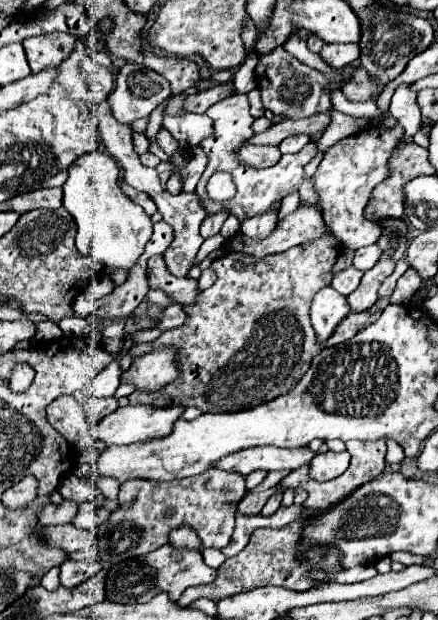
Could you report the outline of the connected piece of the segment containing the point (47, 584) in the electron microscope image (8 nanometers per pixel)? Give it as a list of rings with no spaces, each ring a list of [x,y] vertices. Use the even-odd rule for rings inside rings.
[[[53,567],[43,579],[41,579],[41,585],[47,589],[47,591],[55,591],[59,587],[59,567]]]

